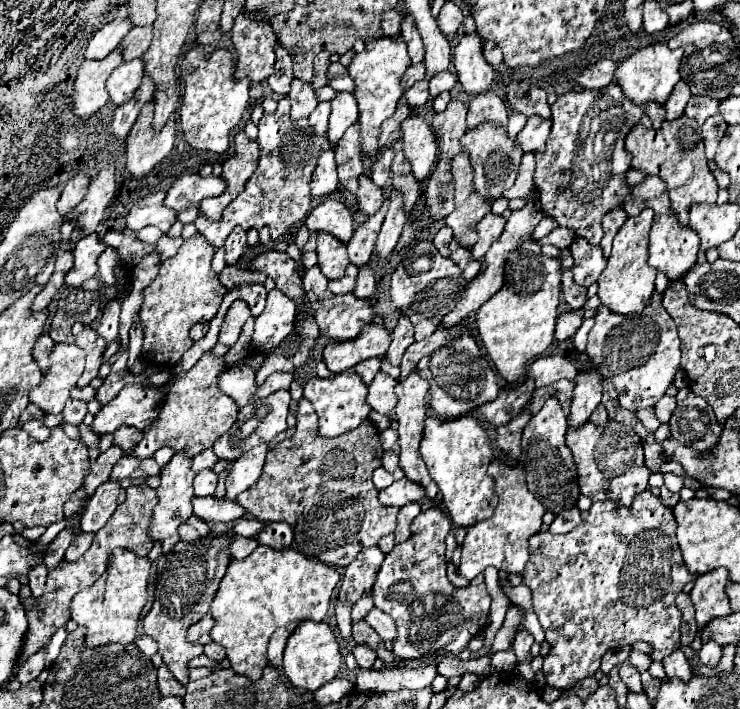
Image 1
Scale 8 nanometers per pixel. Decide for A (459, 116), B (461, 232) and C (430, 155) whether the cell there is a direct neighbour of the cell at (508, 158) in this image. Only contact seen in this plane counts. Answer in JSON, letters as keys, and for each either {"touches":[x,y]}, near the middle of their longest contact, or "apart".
{"A":{"touches":[461,138]},"B":{"touches":[472,177]},"C":"apart"}

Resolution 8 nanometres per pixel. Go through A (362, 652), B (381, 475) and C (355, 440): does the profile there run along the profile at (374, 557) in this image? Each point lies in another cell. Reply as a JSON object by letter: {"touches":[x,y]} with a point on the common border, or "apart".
{"A":"apart","B":"apart","C":{"touches":[357,553]}}

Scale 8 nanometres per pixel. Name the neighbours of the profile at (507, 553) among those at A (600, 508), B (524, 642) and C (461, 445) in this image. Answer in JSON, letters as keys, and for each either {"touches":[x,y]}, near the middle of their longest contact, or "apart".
{"A":{"touches":[528,551]},"B":"apart","C":{"touches":[496,496]}}

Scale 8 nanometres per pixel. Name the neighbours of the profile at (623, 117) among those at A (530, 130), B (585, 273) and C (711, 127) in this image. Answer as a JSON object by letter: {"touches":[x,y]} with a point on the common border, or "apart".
{"A":{"touches":[547,138]},"B":{"touches":[587,240]},"C":"apart"}

